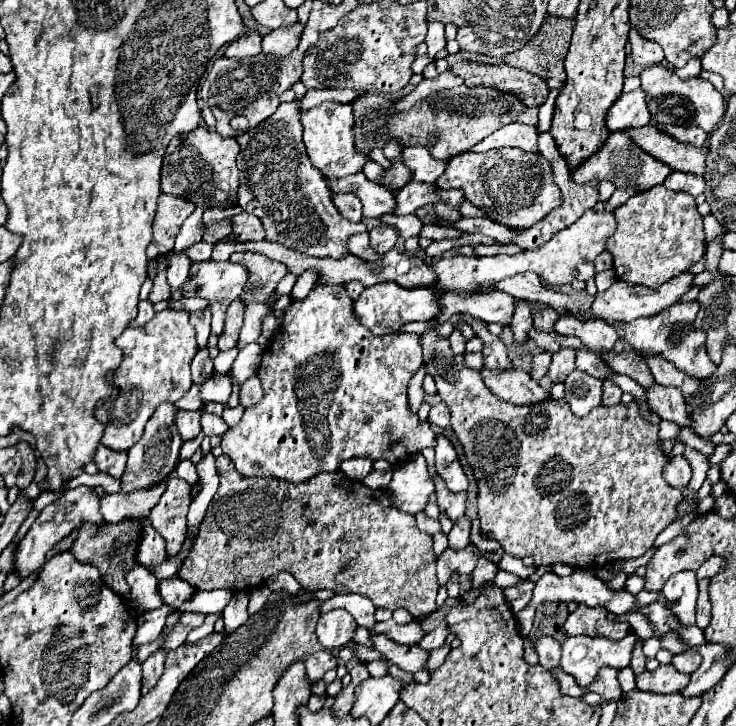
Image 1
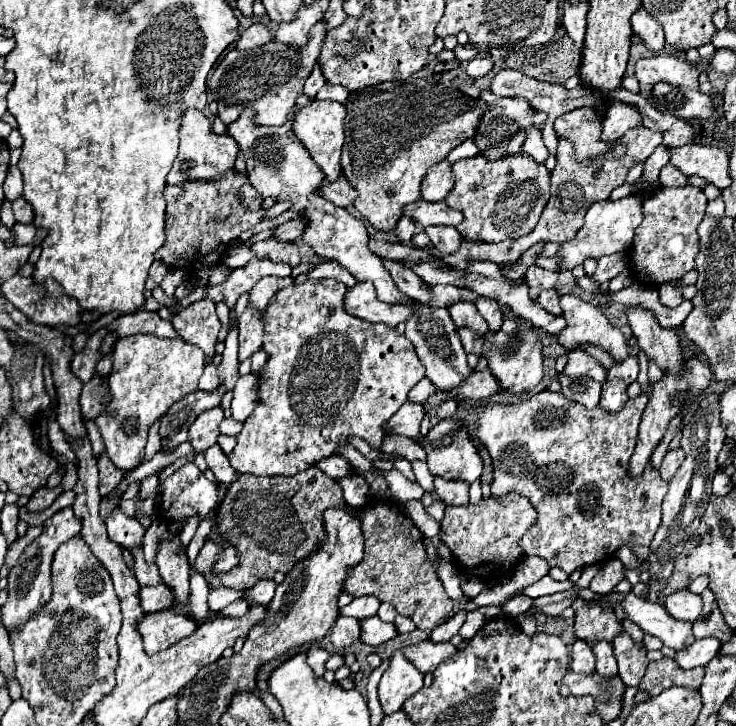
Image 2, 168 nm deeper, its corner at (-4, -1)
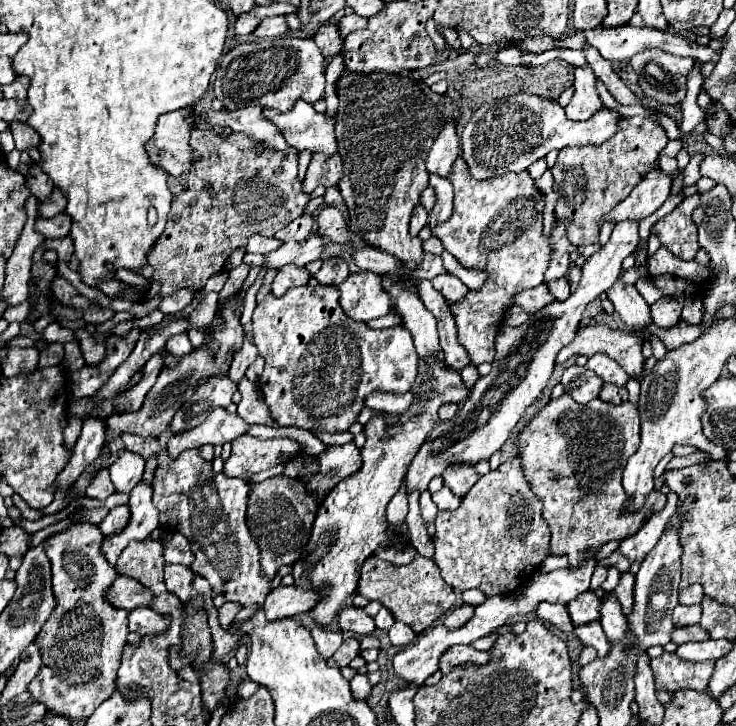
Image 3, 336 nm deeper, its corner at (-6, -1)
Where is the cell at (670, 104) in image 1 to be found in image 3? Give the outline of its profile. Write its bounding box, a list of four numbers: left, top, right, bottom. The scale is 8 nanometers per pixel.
[630,48,694,104]

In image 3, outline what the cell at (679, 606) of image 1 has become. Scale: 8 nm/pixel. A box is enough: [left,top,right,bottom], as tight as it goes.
[672,606,700,628]

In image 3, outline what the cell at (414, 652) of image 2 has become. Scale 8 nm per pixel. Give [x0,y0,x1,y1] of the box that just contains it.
[440,646,492,674]

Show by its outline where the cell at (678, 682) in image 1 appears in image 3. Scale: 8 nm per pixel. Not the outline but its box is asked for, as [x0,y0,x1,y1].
[650,652,716,692]

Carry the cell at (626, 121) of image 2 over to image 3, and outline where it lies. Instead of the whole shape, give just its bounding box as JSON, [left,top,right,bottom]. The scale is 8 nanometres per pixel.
[462,94,618,180]

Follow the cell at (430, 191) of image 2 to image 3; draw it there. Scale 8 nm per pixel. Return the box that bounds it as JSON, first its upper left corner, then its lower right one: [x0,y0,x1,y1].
[426,120,460,176]

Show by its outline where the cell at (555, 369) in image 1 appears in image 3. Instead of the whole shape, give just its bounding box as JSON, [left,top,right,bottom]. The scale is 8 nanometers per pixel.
[586,354,630,386]

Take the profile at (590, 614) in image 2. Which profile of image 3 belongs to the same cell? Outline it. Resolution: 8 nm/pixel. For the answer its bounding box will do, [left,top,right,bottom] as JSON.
[566,590,600,626]

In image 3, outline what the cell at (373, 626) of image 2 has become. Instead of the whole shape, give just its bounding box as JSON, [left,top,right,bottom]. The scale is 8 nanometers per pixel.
[338,606,376,636]

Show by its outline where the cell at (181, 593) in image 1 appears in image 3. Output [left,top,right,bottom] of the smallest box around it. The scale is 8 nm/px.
[106,576,150,610]

